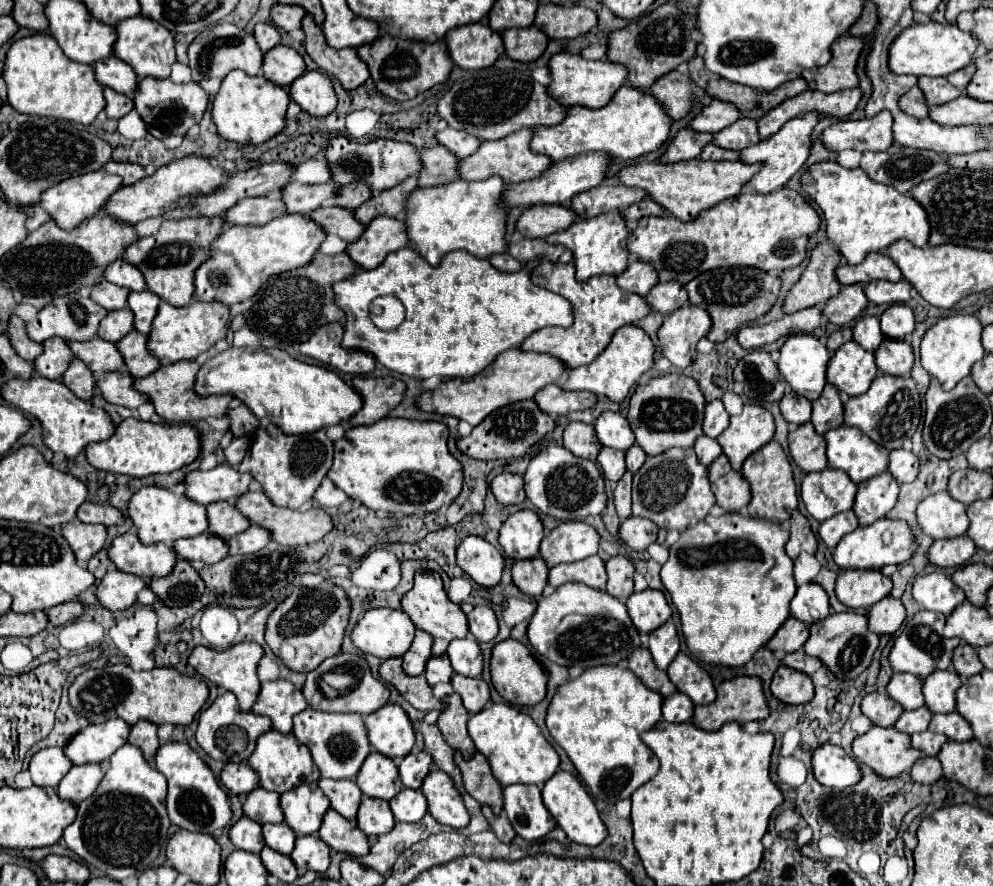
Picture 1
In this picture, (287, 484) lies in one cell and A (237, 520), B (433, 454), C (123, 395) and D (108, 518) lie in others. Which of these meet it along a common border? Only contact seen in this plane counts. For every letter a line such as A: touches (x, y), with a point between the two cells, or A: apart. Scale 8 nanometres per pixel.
A: apart
B: touches (332, 459)
C: apart
D: apart

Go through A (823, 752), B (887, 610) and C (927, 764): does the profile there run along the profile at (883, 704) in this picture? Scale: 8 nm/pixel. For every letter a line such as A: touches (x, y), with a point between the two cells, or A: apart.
A: apart
B: apart
C: apart

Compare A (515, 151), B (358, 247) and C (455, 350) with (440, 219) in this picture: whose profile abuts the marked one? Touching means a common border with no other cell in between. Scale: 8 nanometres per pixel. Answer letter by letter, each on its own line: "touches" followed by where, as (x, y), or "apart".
A: touches (484, 179)
B: touches (406, 233)
C: touches (444, 255)

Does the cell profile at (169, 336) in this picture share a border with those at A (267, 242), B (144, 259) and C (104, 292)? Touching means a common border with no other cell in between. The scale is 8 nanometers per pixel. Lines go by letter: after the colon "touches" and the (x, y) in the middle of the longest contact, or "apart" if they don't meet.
A: touches (212, 301)
B: touches (176, 306)
C: apart

